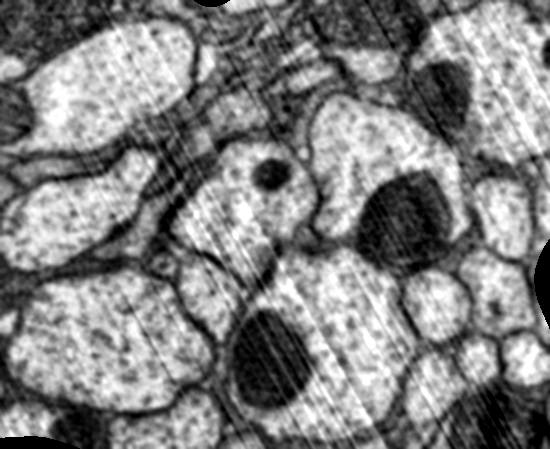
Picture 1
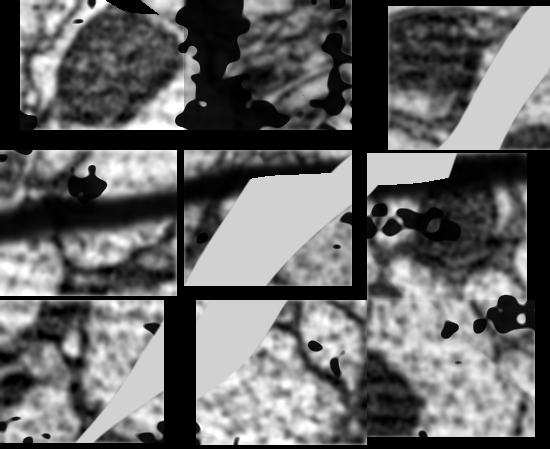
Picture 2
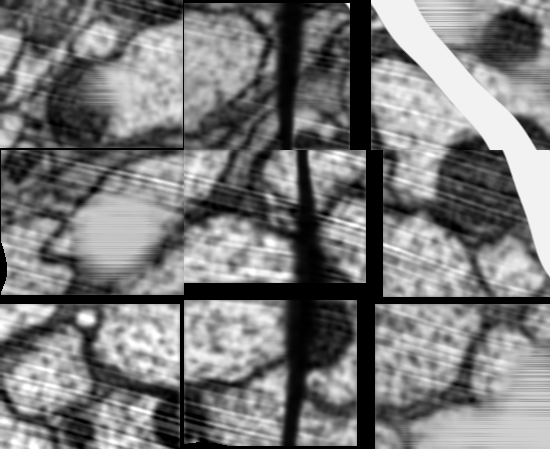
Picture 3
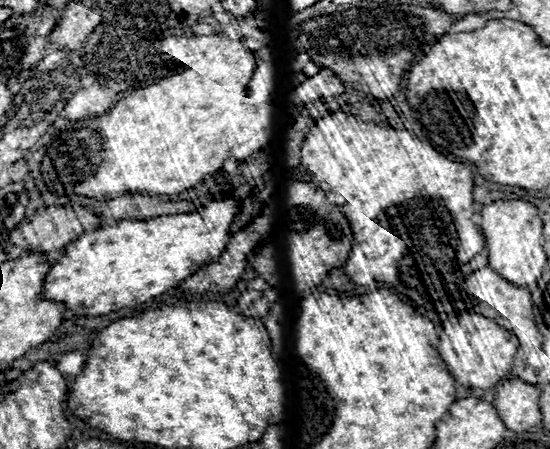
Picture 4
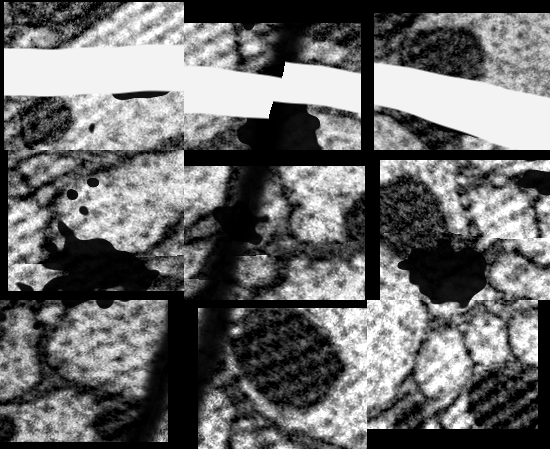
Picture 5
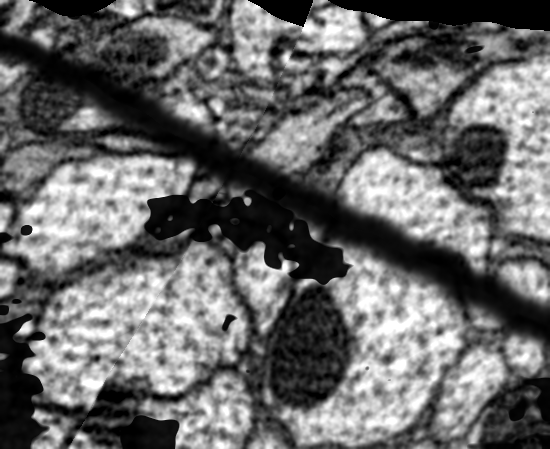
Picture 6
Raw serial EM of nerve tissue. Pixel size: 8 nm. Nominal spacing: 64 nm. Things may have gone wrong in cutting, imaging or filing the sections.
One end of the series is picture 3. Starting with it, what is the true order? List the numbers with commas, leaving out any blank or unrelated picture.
3, 6, 4, 1, 2, 5

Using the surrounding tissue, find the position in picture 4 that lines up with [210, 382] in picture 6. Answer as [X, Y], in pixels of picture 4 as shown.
[259, 437]

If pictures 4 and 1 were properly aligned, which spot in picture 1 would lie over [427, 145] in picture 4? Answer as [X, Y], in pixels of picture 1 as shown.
[419, 126]

